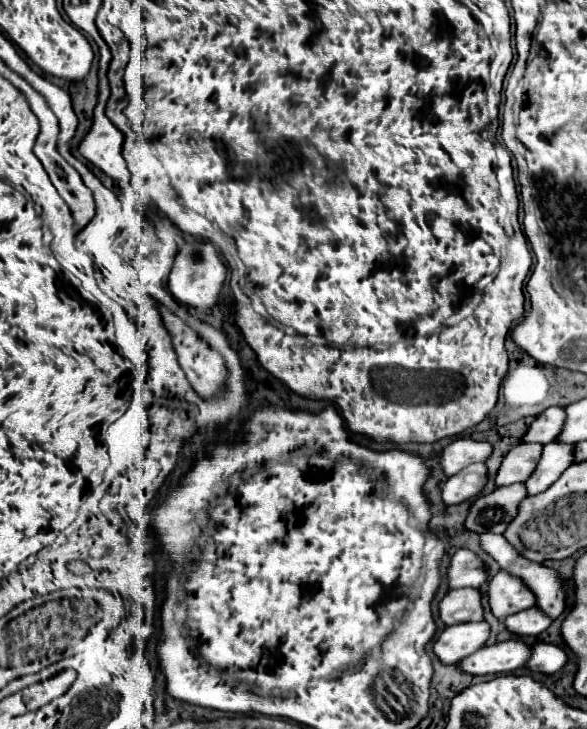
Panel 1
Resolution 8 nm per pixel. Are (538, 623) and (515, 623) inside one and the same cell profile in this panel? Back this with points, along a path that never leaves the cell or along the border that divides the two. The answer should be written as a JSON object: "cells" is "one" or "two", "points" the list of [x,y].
{"cells":"one","points":[[529,627]]}

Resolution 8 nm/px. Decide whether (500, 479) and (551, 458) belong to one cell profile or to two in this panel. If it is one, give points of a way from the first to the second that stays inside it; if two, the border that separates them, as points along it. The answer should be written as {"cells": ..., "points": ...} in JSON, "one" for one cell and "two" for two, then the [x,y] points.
{"cells":"two","points":[[524,483],[539,463],[543,445]]}

